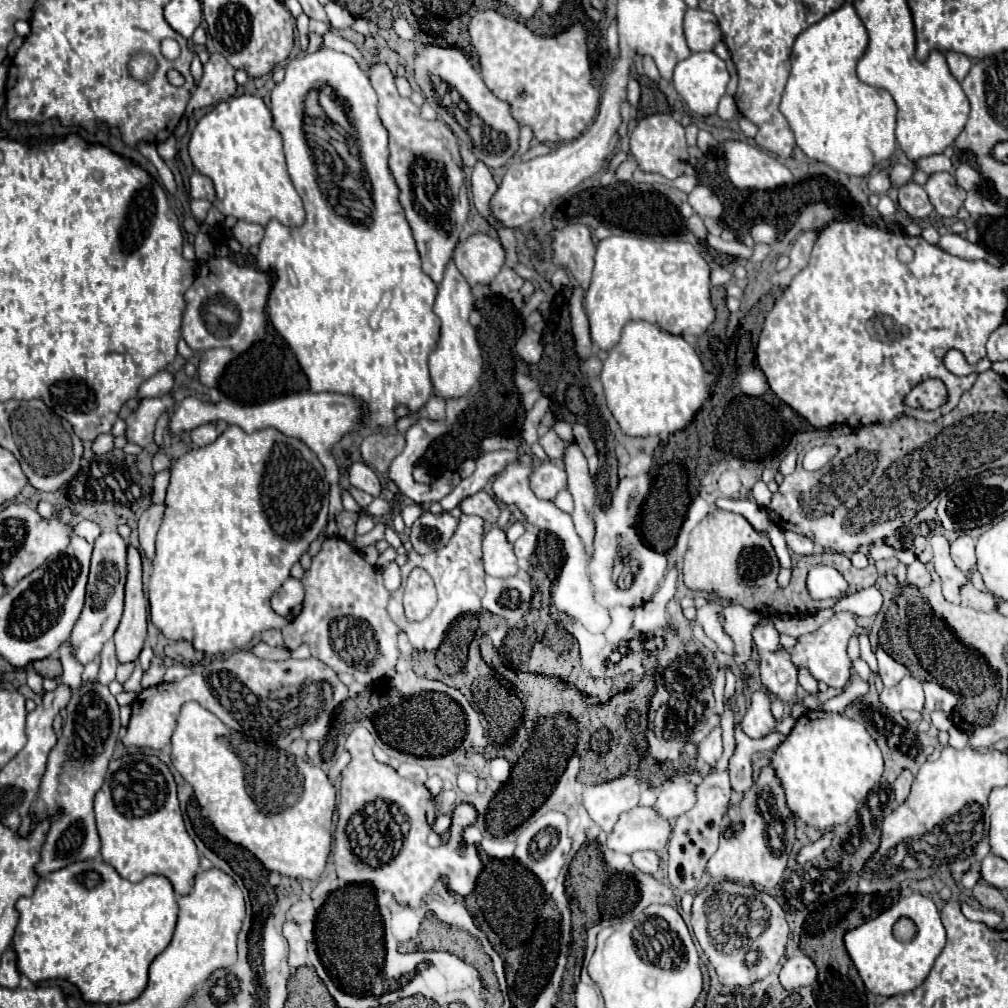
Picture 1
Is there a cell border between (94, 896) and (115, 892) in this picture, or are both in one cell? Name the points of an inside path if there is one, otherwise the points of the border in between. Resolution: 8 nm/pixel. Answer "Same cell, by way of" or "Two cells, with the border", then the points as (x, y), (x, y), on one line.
Same cell, by way of (106, 890), (112, 884)

